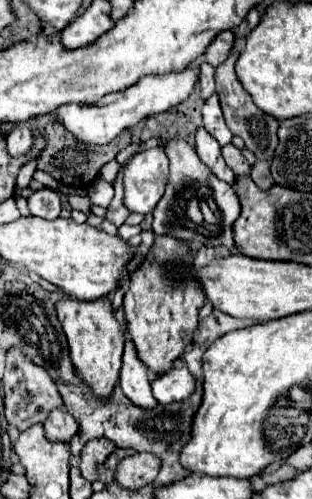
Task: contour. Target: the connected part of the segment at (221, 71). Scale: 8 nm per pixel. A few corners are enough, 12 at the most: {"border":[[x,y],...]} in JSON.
{"border":[[248,21],[216,67],[216,95],[234,135],[258,159],[272,159],[278,121],[242,87],[234,63]]}

